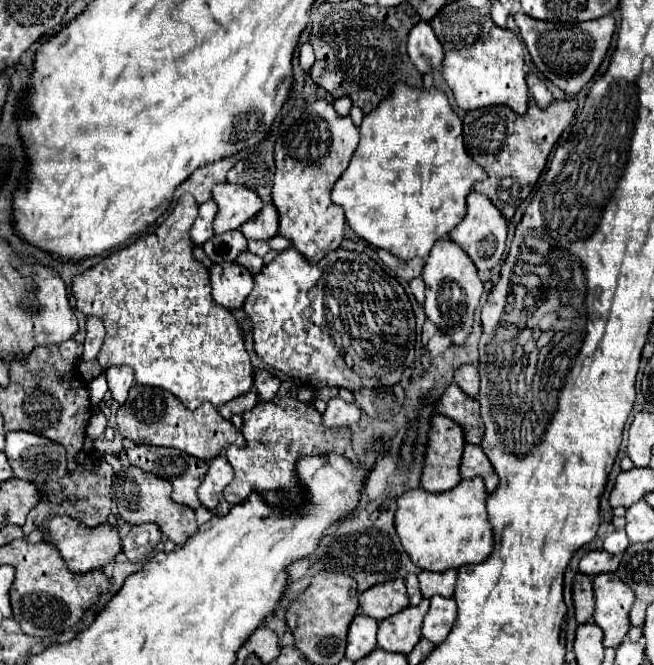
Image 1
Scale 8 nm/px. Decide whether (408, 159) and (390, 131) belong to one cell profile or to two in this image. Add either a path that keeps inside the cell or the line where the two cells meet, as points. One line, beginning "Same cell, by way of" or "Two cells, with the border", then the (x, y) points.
Same cell, by way of (413, 141)

